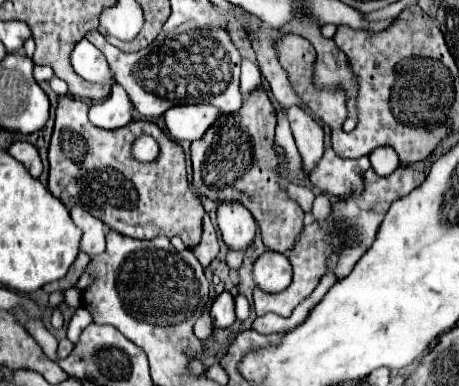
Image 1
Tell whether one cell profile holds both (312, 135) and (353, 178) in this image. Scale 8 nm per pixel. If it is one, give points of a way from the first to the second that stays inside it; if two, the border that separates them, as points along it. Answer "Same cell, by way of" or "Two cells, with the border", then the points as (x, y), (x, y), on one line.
Two cells, with the border (307, 178), (310, 176), (310, 173), (314, 169), (316, 169), (318, 163), (320, 162), (320, 159), (323, 157), (325, 151), (325, 132)

